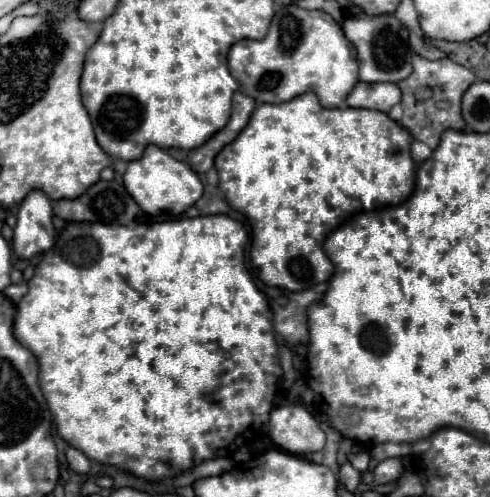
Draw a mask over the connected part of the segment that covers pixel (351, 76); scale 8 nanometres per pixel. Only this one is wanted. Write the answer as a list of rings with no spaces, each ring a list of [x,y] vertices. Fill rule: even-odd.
[[[297,4],[283,6],[275,12],[269,32],[263,40],[239,40],[229,50],[229,72],[241,84],[241,90],[257,100],[257,104],[287,102],[303,92],[317,94],[323,108],[341,108],[357,78],[357,56],[353,56],[353,44],[345,38],[341,26],[331,14],[323,10],[305,10]]]

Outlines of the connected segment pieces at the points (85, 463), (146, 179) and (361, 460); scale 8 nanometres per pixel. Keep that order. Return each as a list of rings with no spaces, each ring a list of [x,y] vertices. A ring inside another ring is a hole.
[[[67,448],[67,452],[65,452],[65,456],[67,456],[67,462],[69,462],[69,466],[75,470],[75,472],[79,472],[79,474],[85,474],[87,470],[89,470],[89,460],[85,458],[85,454],[83,452],[79,452],[77,448]]]
[[[153,144],[145,148],[139,160],[129,162],[123,174],[123,186],[131,194],[131,198],[141,206],[141,210],[147,214],[161,214],[161,212],[183,214],[203,194],[203,184],[199,176],[185,162],[175,160],[165,150]]]
[[[359,452],[359,454],[353,454],[351,458],[349,458],[349,462],[353,464],[353,468],[355,470],[359,470],[361,474],[367,470],[367,466],[369,466],[369,454],[367,452]]]

